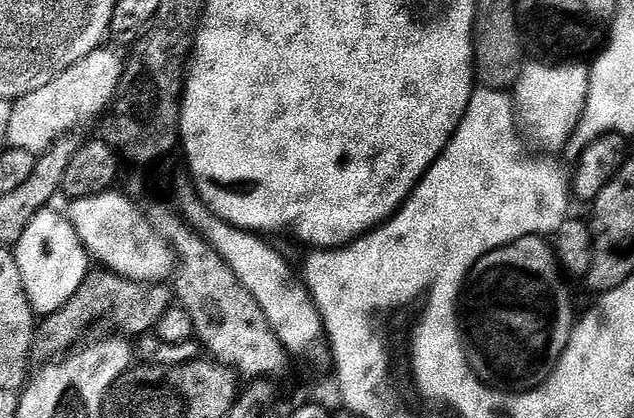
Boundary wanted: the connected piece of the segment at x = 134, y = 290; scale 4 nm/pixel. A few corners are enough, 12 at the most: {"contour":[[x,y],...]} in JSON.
{"contour":[[113,271],[86,275],[37,326],[36,355],[56,357],[97,319],[147,335],[173,306],[171,286]]}

